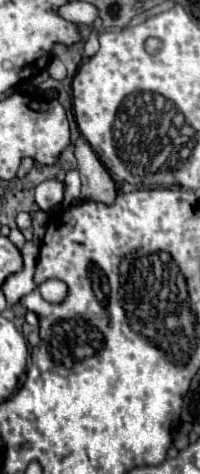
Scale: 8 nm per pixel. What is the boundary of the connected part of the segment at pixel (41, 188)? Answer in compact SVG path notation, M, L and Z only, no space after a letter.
M46 180L36 186L36 204L44 212L52 212L62 202L64 186L56 180Z

